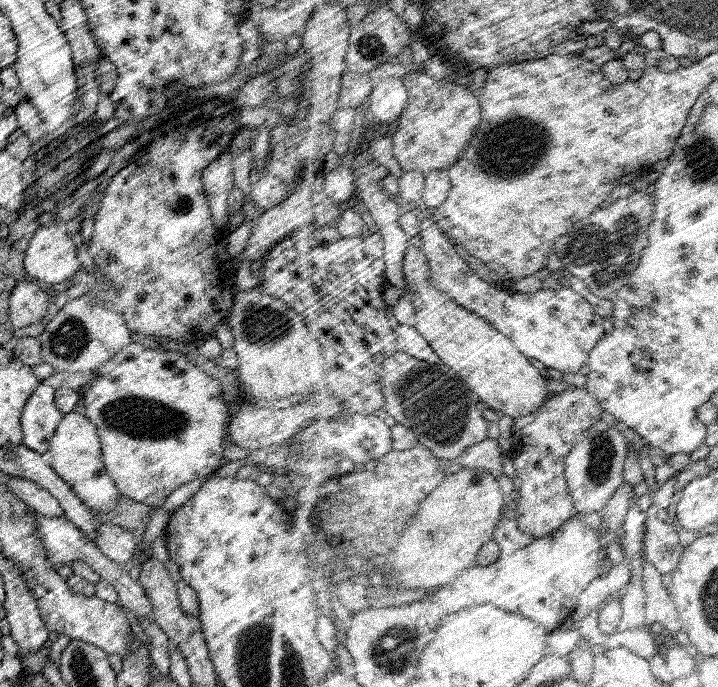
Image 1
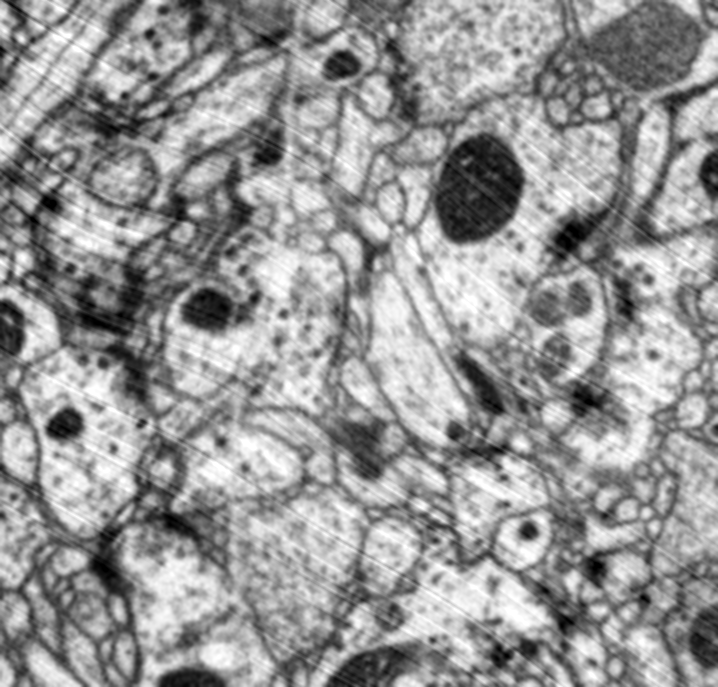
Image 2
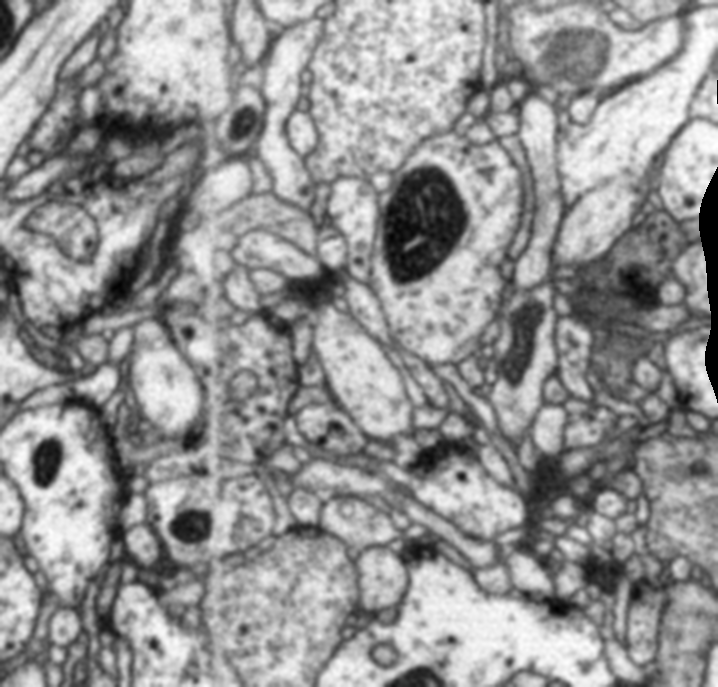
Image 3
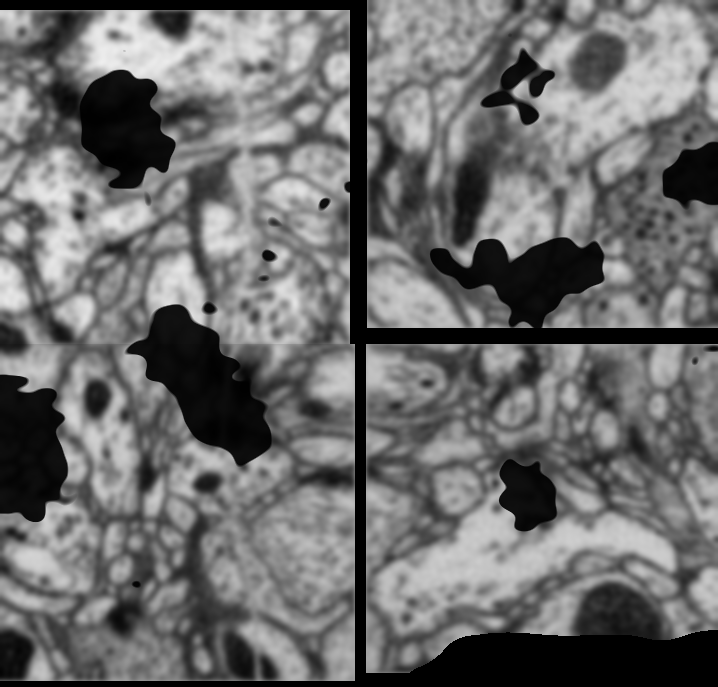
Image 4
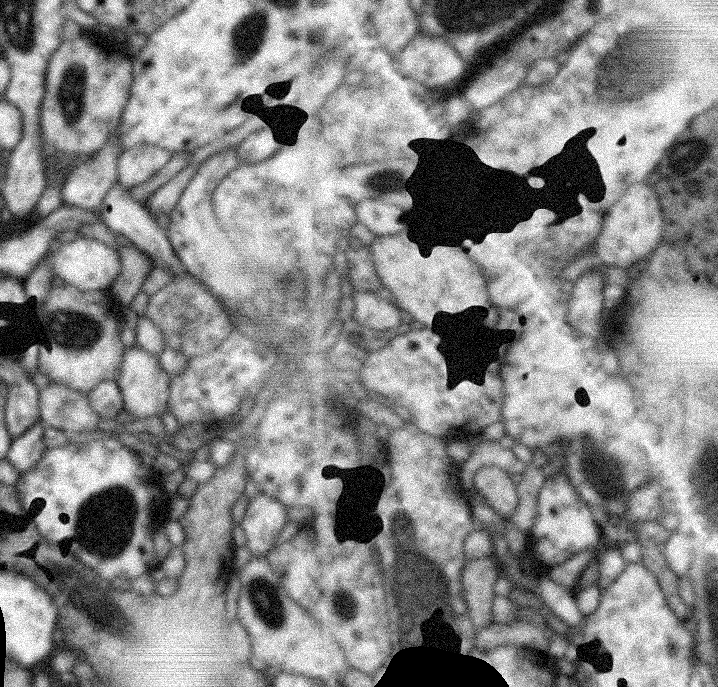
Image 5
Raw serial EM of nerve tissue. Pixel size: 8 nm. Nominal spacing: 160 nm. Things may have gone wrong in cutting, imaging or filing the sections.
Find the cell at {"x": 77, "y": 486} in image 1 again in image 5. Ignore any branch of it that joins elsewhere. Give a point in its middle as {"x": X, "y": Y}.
{"x": 144, "y": 386}

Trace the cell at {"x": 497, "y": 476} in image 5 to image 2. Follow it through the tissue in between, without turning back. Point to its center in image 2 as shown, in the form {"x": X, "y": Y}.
{"x": 393, "y": 552}

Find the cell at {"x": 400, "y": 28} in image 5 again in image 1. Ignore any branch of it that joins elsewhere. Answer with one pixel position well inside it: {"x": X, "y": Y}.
{"x": 389, "y": 98}

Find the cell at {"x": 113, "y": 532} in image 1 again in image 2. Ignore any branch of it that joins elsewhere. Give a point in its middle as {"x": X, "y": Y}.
{"x": 69, "y": 560}

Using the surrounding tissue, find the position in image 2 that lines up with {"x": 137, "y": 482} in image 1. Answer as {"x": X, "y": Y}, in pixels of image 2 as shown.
{"x": 67, "y": 506}

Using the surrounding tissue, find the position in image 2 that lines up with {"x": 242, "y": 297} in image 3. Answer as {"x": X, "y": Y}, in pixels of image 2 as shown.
{"x": 308, "y": 229}

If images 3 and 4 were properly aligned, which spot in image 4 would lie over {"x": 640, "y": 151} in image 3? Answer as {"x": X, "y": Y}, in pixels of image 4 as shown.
{"x": 687, "y": 66}

